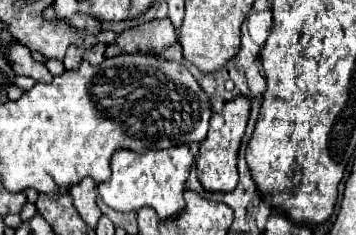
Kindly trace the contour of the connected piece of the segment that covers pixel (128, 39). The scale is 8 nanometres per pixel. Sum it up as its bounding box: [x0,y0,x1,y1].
[104,18,176,58]

